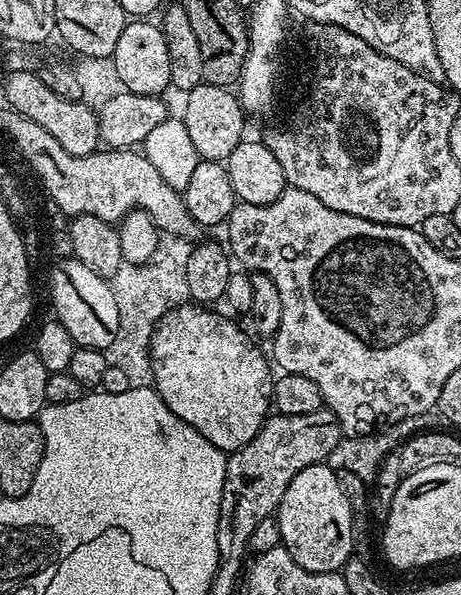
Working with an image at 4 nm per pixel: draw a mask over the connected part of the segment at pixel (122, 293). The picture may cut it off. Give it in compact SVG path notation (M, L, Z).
M165 236L152 261L144 265L123 264L110 284L116 297L120 325L112 343L104 349L107 366L116 368L127 377L130 387L148 388L153 386L154 369L150 360L150 341L154 324L159 320L159 307L164 311L172 304L185 304L190 298L185 273L187 260L192 250L191 243L183 236Z

